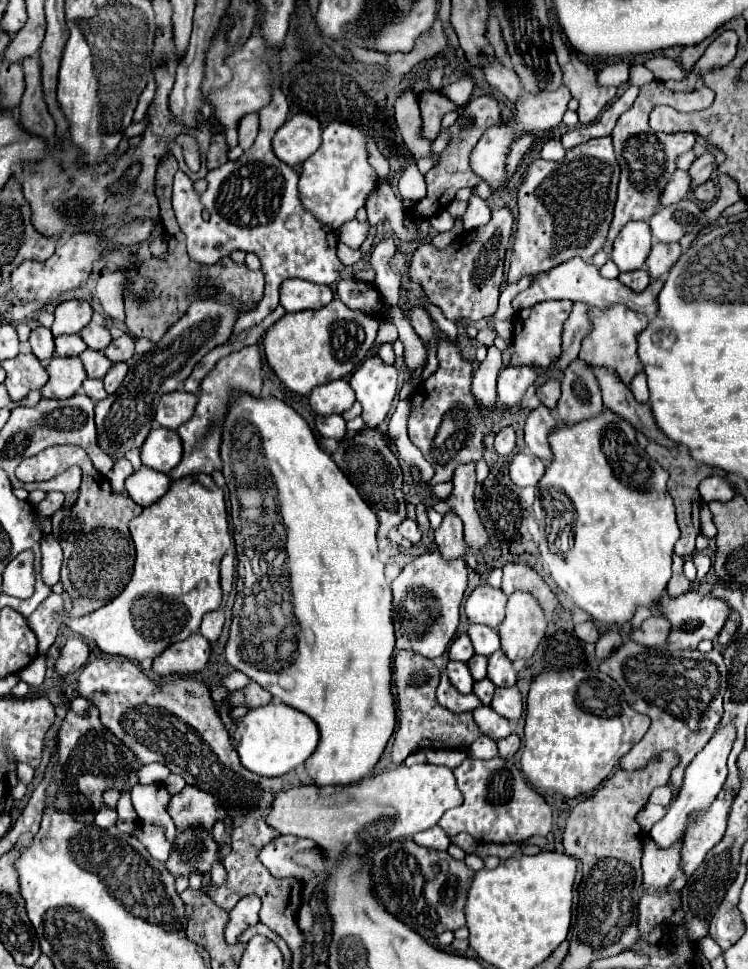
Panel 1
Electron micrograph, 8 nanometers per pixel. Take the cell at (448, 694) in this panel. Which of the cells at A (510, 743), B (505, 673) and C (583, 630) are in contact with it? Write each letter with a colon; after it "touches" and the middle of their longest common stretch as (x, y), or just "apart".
A: apart
B: apart
C: apart

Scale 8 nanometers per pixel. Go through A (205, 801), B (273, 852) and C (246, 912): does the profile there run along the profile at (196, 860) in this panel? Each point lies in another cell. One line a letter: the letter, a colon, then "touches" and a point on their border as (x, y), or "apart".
A: touches (194, 825)
B: apart
C: apart

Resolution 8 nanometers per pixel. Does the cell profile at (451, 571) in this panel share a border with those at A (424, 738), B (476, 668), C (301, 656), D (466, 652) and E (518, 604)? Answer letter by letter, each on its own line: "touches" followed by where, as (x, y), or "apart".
A: touches (415, 652)
B: apart
C: touches (393, 622)
D: touches (451, 642)
E: apart

